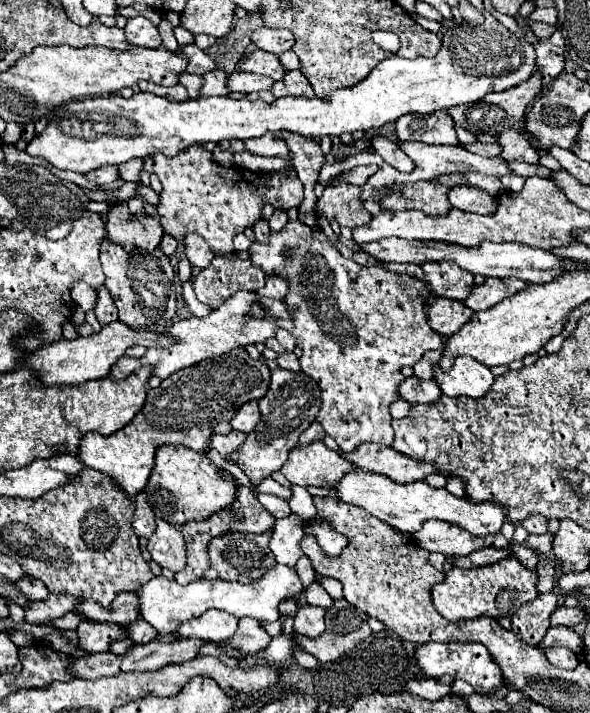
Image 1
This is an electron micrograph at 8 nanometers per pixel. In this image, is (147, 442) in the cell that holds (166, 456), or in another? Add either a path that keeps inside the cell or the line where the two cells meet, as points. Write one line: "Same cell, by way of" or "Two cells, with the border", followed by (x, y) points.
Two cells, with the border (144, 492), (151, 469), (153, 469), (155, 451), (161, 445), (188, 447), (205, 454)

